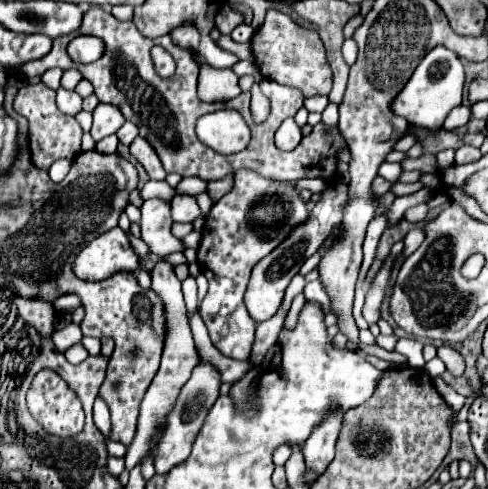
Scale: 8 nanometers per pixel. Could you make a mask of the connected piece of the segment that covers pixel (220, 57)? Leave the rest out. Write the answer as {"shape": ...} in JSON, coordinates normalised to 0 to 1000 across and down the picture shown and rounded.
{"shape":[[[424,72],[410,74],[408,108],[420,117],[420,125],[424,125],[432,137],[445,137],[445,141],[477,137],[477,133],[490,125],[477,108],[469,108],[469,104],[461,104],[461,100],[453,100],[449,92],[441,92],[432,76]]]}

